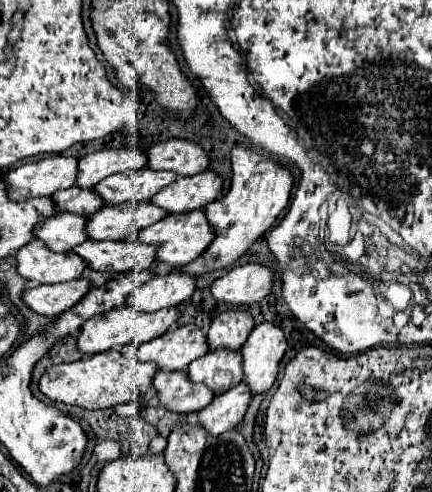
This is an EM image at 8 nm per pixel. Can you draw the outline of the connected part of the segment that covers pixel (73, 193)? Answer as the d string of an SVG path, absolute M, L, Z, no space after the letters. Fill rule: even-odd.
M69 187L63 191L57 191L53 197L53 203L59 211L69 211L69 213L77 213L77 215L93 215L103 207L101 197L91 191L91 189L79 189L79 187Z

